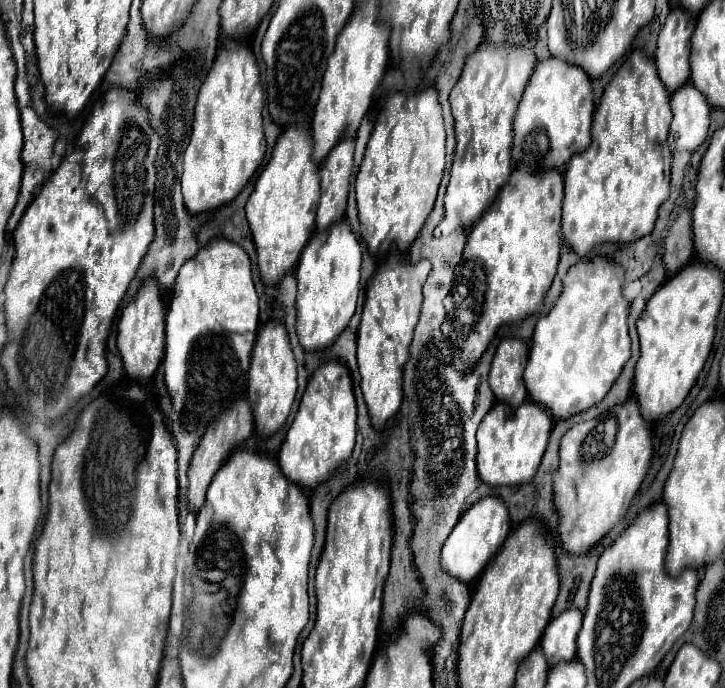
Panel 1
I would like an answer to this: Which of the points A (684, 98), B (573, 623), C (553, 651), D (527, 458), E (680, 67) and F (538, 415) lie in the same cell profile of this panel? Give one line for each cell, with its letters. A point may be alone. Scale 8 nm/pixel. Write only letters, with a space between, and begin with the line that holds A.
A
B C
D F
E

